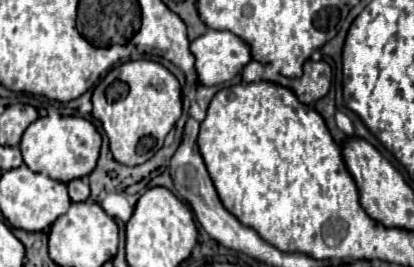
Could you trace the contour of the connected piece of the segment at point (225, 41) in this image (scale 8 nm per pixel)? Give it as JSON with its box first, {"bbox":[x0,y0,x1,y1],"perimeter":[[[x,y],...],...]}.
{"bbox":[189,31,249,85],"perimeter":[[[213,31],[193,39],[189,51],[195,57],[195,73],[201,85],[221,85],[231,81],[249,61],[249,47],[231,31]]]}

